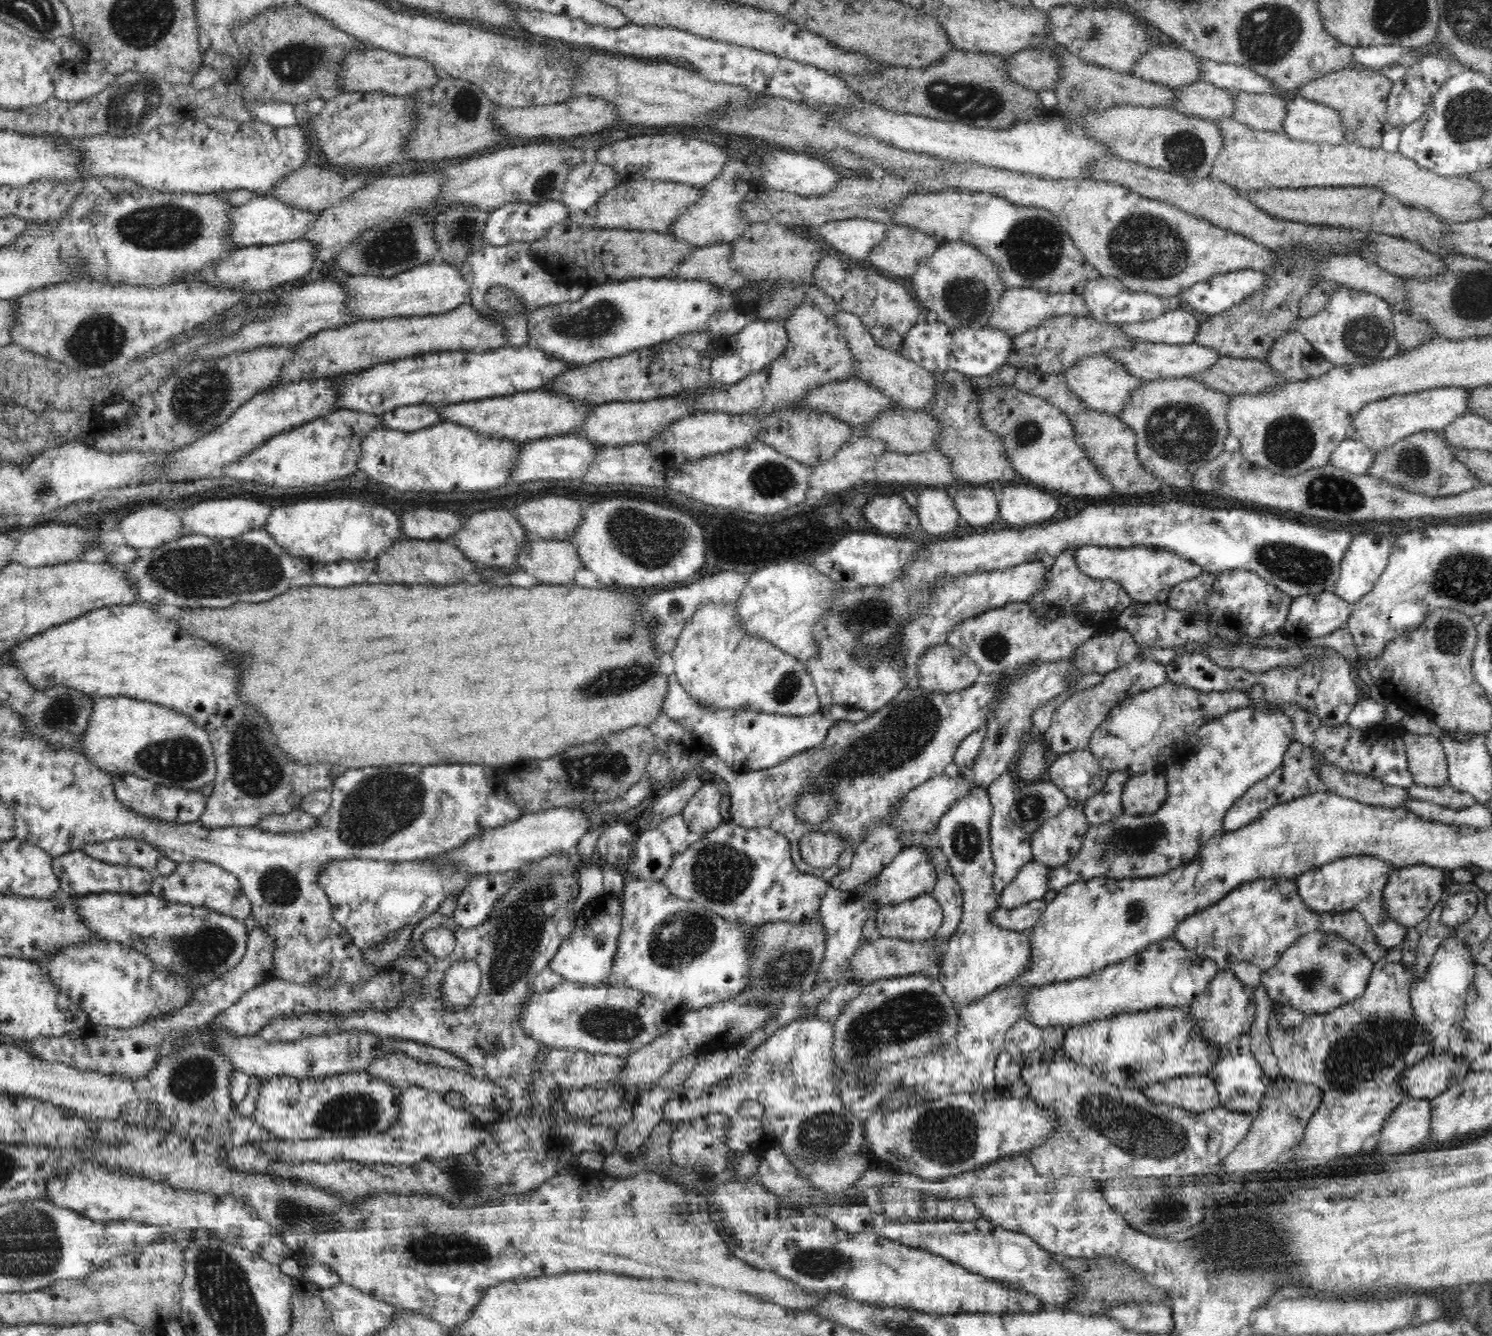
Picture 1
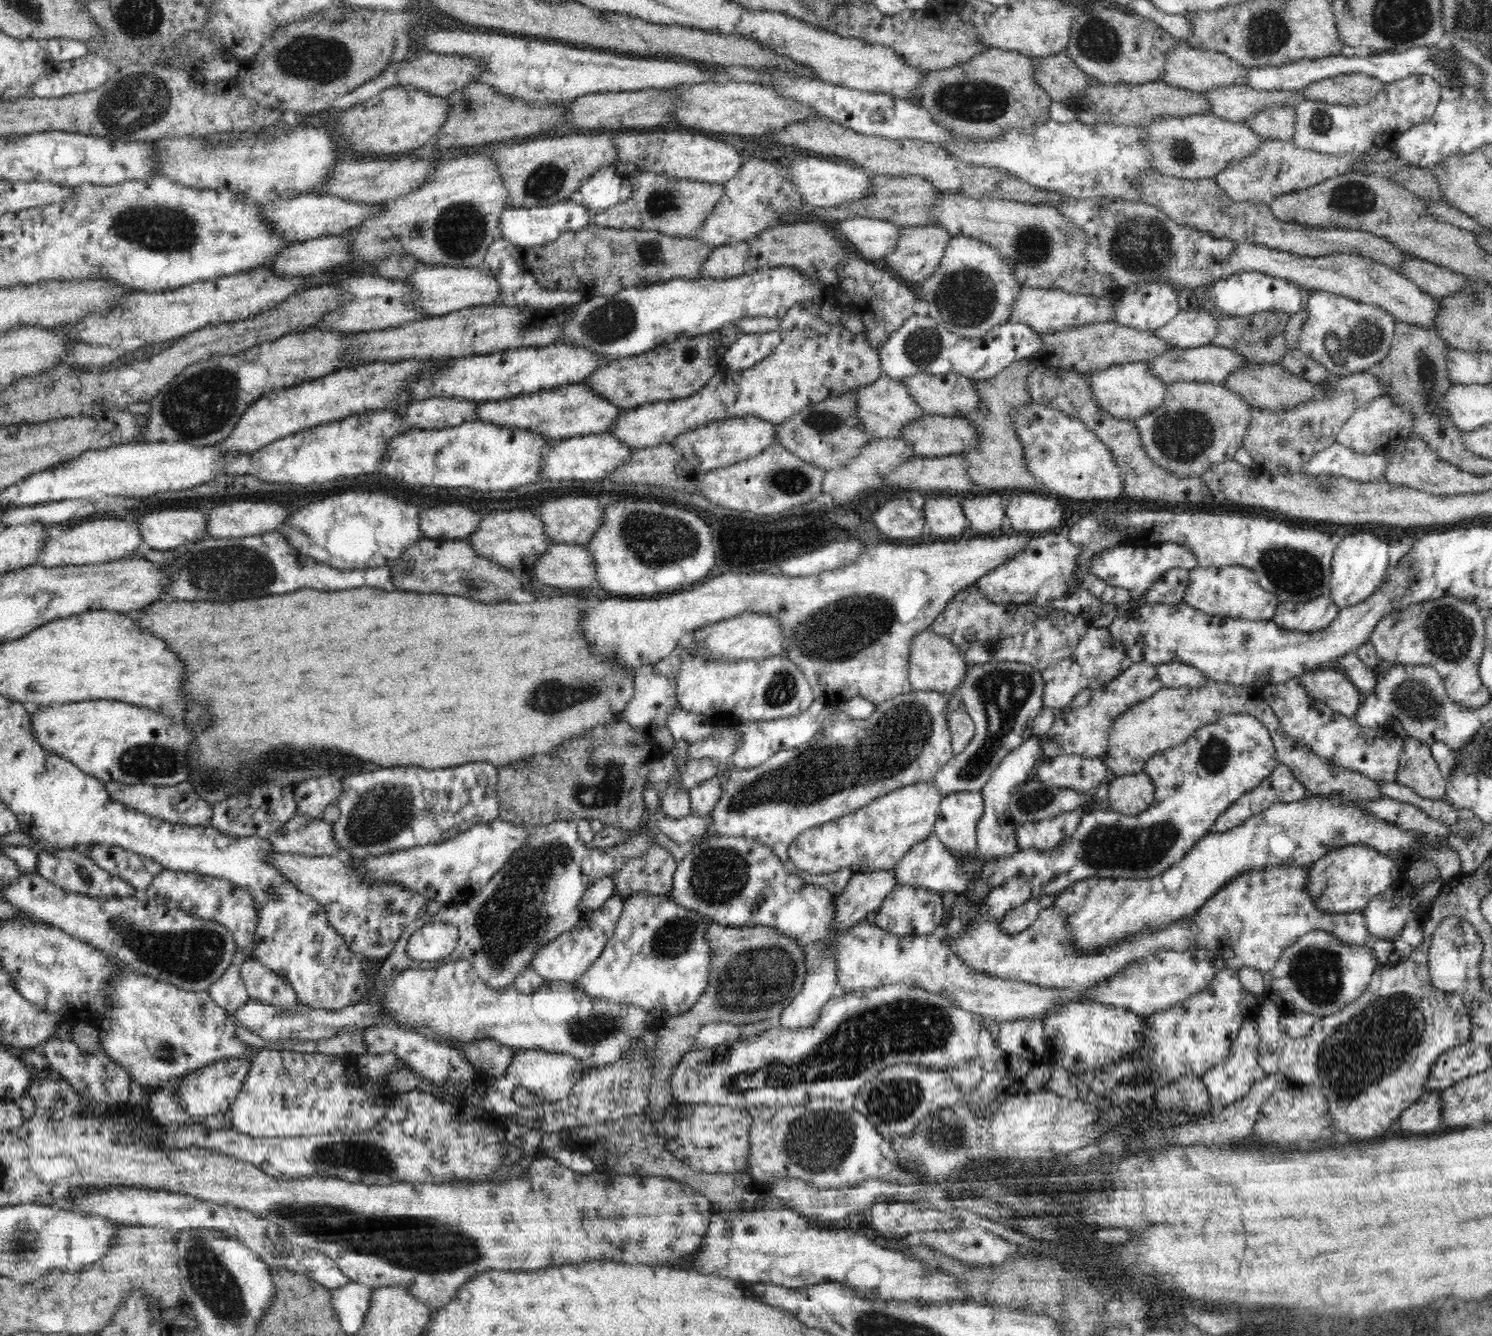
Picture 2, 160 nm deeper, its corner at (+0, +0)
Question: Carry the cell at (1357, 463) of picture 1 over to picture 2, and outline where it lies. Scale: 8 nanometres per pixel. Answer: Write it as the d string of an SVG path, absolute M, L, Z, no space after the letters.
M1338 442L1331 444L1312 457L1307 463L1301 464L1301 473L1308 476L1322 476L1322 474L1333 474L1343 476L1358 482L1376 482L1384 480L1386 472L1387 457L1385 455L1356 452Z

